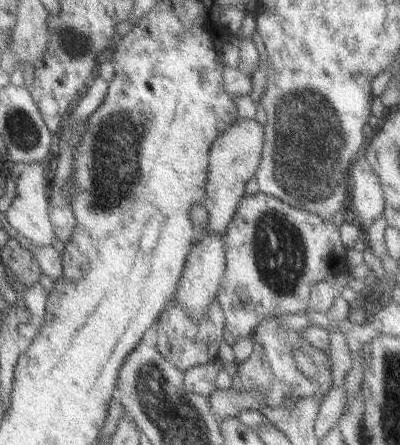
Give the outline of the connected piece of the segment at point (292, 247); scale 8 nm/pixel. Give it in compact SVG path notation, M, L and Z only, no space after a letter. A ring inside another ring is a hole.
M257 192L253 195L243 195L238 200L238 205L231 219L231 222L227 225L226 231L222 236L224 242L224 271L222 279L219 283L218 291L216 292L216 301L218 302L220 311L224 318L224 328L222 333L222 341L228 345L233 345L238 339L250 338L253 330L261 323L261 319L268 317L276 317L278 314L295 314L304 312L308 308L308 300L311 287L319 281L326 280L331 277L331 274L335 274L335 268L337 264L343 266L345 247L341 244L339 238L338 228L333 225L331 221L323 222L317 215L293 208L289 204L285 204L281 200L277 200L272 196Z

